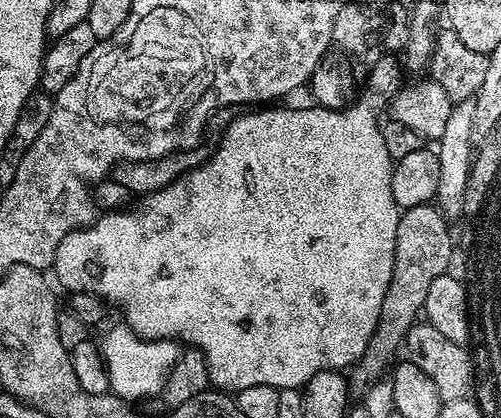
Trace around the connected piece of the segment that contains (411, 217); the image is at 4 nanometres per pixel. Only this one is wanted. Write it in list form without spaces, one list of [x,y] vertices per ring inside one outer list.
[[[425,202],[399,213],[392,280],[388,284],[388,292],[384,292],[384,304],[380,304],[380,316],[372,332],[372,340],[368,340],[368,348],[349,371],[351,395],[365,395],[366,389],[373,382],[378,382],[395,365],[399,357],[397,354],[400,354],[406,341],[408,328],[419,321],[420,315],[425,311],[432,280],[447,273],[450,256],[452,240],[444,221],[438,218],[434,205]]]

